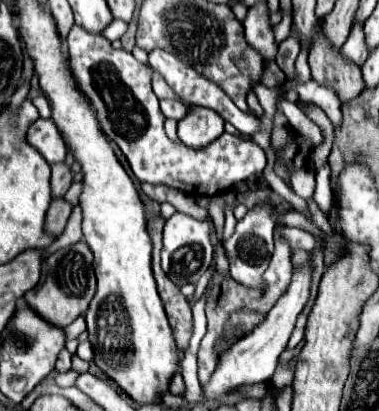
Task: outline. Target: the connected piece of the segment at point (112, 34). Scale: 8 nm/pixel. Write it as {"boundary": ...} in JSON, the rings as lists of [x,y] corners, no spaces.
{"boundary":[[[115,19],[105,31],[103,31],[103,35],[109,39],[109,41],[117,41],[117,39],[121,39],[121,35],[127,31],[127,23],[125,21],[121,21],[121,19]]]}

